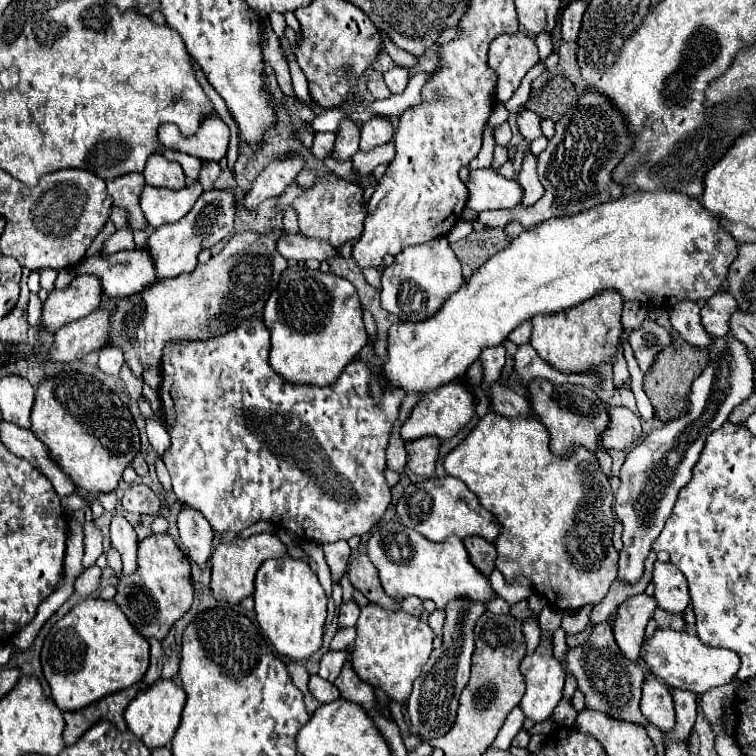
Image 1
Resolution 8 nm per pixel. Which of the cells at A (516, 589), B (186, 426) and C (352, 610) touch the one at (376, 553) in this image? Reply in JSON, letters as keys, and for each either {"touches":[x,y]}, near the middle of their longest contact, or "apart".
{"A":{"touches":[492,587]},"B":{"touches":[375,525]},"C":"apart"}

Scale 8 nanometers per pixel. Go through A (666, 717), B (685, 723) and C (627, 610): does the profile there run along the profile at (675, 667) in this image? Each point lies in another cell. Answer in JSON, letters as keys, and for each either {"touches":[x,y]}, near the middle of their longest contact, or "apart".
{"A":{"touches":[658,678]},"B":{"touches":[685,690]},"C":{"touches":[640,649]}}

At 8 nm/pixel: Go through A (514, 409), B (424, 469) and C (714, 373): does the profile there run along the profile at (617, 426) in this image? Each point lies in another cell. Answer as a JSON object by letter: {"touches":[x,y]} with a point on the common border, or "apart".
{"A":"apart","B":"apart","C":{"touches":[635,445]}}

